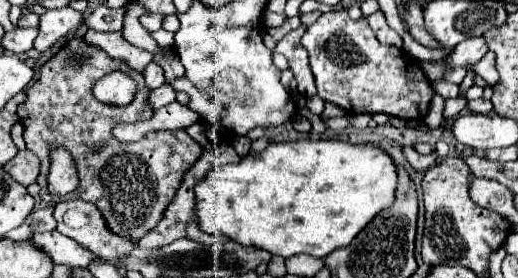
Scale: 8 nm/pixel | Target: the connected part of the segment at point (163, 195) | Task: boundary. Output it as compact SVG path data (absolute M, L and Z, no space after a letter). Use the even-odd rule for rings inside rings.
M73 36L39 68L39 78L25 90L25 104L17 106L17 116L25 128L25 144L41 162L37 178L37 184L41 186L41 200L47 204L65 198L93 202L101 210L109 230L131 240L133 244L137 244L159 224L165 208L177 192L177 186L181 186L185 170L189 170L201 154L199 144L185 130L149 132L143 140L131 144L121 144L113 138L111 128L117 122L137 122L151 116L151 106L147 102L149 92L151 90L145 86L141 72L131 70L123 60L111 58L99 46L87 44L85 38ZM113 70L123 70L137 82L135 100L123 108L103 104L91 94L91 86ZM49 142L69 148L75 158L81 184L67 196L51 196L47 190Z

